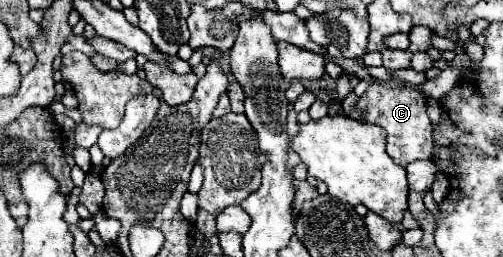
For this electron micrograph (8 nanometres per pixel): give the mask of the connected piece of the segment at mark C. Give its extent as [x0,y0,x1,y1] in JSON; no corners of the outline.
[350,81,434,167]

